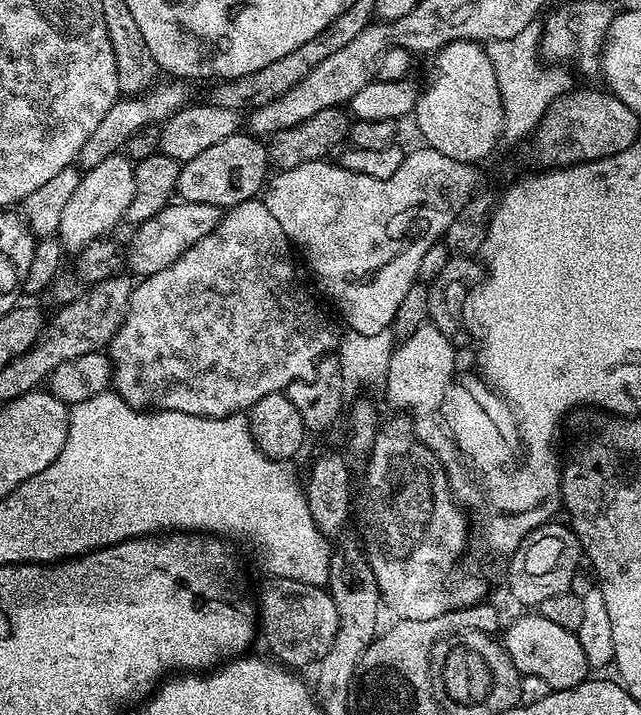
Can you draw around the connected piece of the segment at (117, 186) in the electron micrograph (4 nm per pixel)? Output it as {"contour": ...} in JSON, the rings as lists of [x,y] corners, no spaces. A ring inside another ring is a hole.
{"contour":[[[117,154],[98,166],[87,169],[78,182],[78,190],[70,194],[70,202],[66,202],[66,210],[62,210],[62,222],[58,237],[63,247],[73,254],[94,243],[103,240],[116,223],[121,223],[126,214],[126,206],[134,199],[134,164],[127,156]]]}

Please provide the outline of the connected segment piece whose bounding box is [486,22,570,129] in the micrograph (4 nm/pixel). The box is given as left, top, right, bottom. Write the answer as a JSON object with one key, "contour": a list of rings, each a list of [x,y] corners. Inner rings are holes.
{"contour":[[[534,22],[526,26],[526,30],[514,34],[514,38],[487,41],[486,49],[490,63],[494,66],[498,90],[501,91],[501,102],[504,107],[503,128],[512,128],[512,124],[520,124],[520,120],[524,120],[524,124],[535,129],[553,100],[569,91],[570,84],[567,80],[569,69],[564,66],[545,66],[542,63],[541,31],[541,25]]]}

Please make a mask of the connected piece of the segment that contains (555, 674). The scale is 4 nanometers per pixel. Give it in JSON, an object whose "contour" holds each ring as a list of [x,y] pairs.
{"contour":[[[539,614],[520,616],[507,628],[508,625],[503,629],[502,643],[510,654],[510,662],[514,662],[521,676],[534,674],[537,678],[543,678],[554,692],[570,690],[589,679],[586,653],[582,651],[582,642],[578,642],[575,632],[557,626],[550,622],[550,618]]]}

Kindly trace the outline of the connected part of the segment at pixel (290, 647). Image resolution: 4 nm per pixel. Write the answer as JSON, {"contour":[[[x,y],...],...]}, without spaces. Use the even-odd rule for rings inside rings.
{"contour":[[[290,578],[265,579],[258,600],[258,632],[279,663],[292,670],[301,670],[307,664],[319,662],[338,634],[338,609],[327,587],[307,584]]]}

